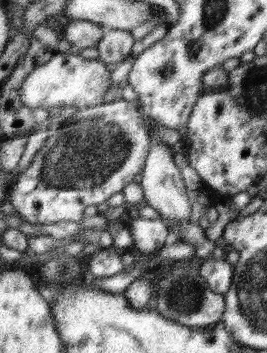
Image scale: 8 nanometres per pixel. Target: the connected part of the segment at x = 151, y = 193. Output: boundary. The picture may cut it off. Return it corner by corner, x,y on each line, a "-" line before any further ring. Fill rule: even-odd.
153,142
139,183
144,193
144,200
146,200
148,206
158,211
160,218
166,222
168,229
176,222
191,221
191,205
187,197
188,190
181,177
181,170
176,167
174,156
175,153
166,143

